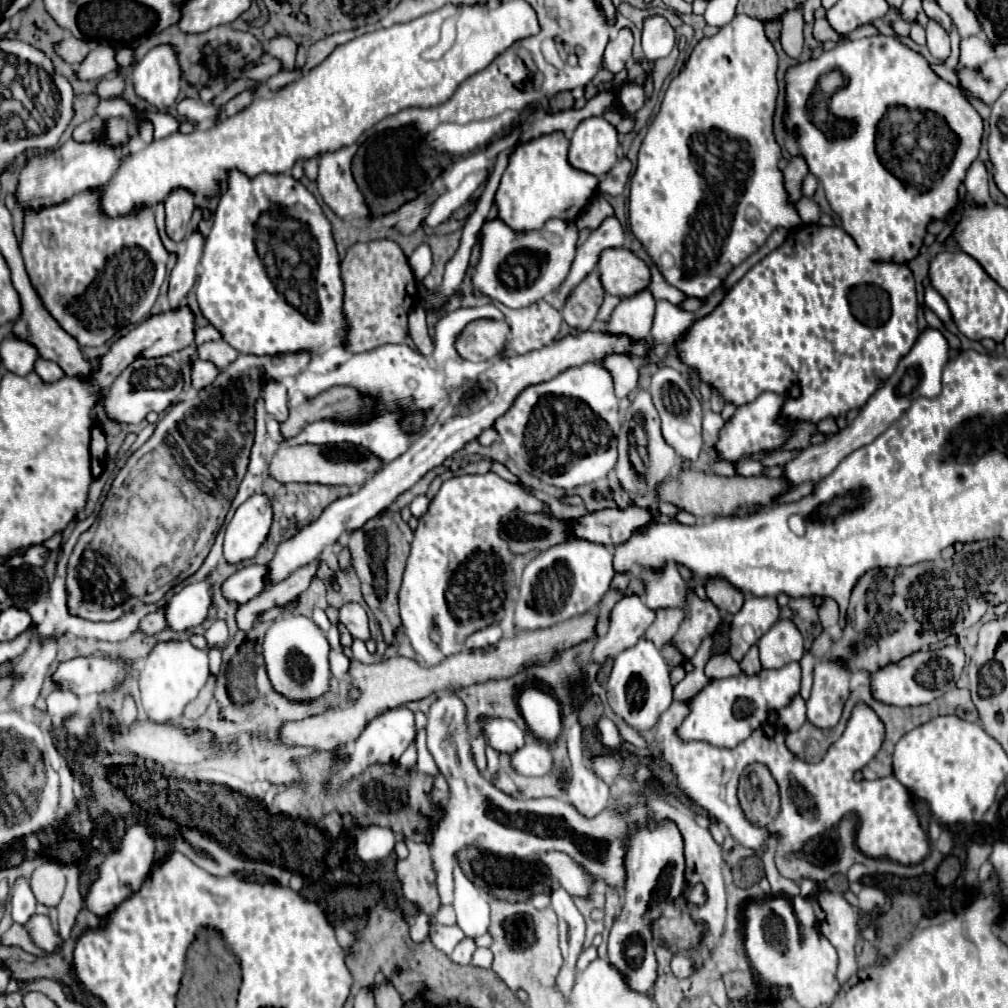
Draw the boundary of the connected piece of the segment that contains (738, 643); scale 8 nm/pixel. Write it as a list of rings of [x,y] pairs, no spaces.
[[[747,597],[743,607],[731,619],[729,655],[741,663],[749,647],[779,619],[779,605],[769,597]]]

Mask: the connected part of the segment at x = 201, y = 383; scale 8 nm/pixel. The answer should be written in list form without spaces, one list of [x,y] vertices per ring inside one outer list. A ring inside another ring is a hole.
[[[195,359],[193,361],[193,387],[197,389],[203,389],[207,385],[211,385],[215,379],[217,379],[217,373],[221,373],[221,369],[211,363],[211,361],[203,361],[203,359]]]

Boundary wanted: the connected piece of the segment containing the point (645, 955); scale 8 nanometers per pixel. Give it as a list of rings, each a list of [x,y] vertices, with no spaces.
[[[663,821],[663,825],[637,829],[629,837],[625,867],[625,903],[611,927],[609,963],[625,977],[625,981],[629,981],[629,989],[637,989],[637,993],[649,993],[649,997],[653,997],[653,987],[657,979],[657,959],[653,953],[651,923],[661,915],[669,901],[681,893],[681,887],[685,885],[683,839],[675,823]]]

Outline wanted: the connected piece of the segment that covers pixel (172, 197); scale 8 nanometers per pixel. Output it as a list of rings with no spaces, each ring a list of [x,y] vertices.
[[[173,189],[173,193],[167,195],[165,225],[167,225],[167,235],[173,241],[179,243],[187,235],[193,209],[195,209],[195,195],[189,193],[187,189]]]

